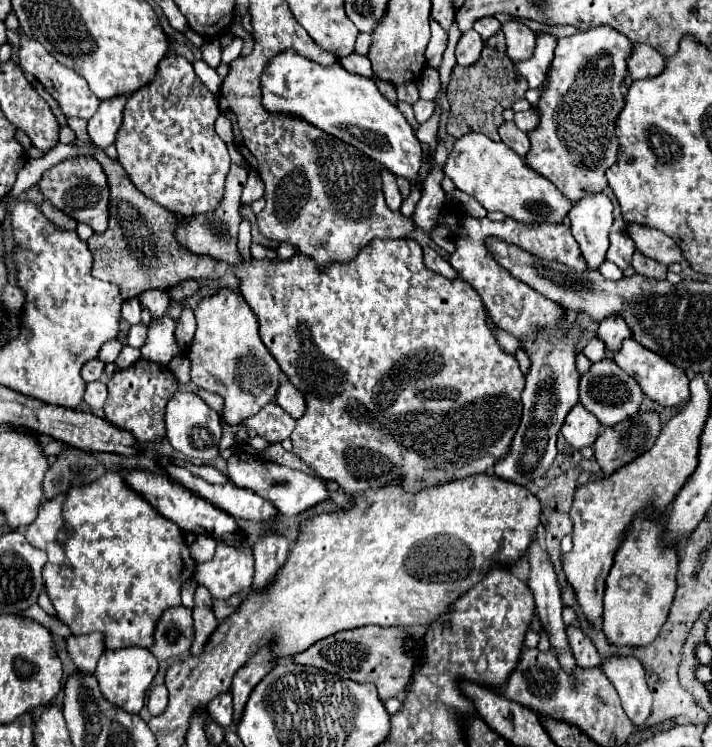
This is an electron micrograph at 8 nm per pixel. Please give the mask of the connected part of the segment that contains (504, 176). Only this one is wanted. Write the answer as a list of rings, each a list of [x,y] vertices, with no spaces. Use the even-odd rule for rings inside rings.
[[[466,134],[456,140],[448,162],[444,166],[446,176],[450,176],[458,190],[474,196],[488,212],[504,212],[522,224],[550,222],[560,224],[572,210],[572,200],[564,198],[560,190],[544,176],[536,174],[524,158],[520,158],[504,142],[492,142],[484,134]]]

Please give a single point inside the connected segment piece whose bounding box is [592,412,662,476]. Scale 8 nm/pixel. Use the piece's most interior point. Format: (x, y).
(618, 445)

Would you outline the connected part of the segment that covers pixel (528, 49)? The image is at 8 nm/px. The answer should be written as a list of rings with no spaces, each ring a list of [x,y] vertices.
[[[508,20],[502,24],[502,32],[506,34],[506,52],[514,62],[532,56],[536,44],[534,30],[518,20]]]

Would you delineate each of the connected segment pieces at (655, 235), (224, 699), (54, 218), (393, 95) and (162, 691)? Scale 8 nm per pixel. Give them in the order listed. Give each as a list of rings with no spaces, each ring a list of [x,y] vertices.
[[[634,222],[634,224],[626,224],[626,234],[634,240],[636,248],[648,258],[664,262],[668,266],[672,262],[684,262],[684,256],[682,256],[678,244],[660,230],[640,226]]]
[[[220,694],[208,704],[208,712],[220,726],[232,724],[232,694]]]
[[[44,202],[42,204],[42,214],[52,222],[52,224],[56,224],[58,228],[62,228],[62,230],[76,230],[76,220],[72,220],[70,216],[66,216],[64,212],[60,212],[60,210],[56,210],[52,204],[48,204],[48,202]]]
[[[375,78],[374,80],[380,92],[388,99],[388,101],[396,106],[398,98],[395,88],[390,83],[382,81],[378,78]]]
[[[154,686],[150,690],[150,696],[148,696],[148,710],[152,716],[158,716],[166,710],[168,706],[168,690],[166,686]]]

